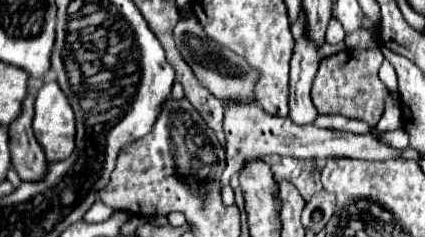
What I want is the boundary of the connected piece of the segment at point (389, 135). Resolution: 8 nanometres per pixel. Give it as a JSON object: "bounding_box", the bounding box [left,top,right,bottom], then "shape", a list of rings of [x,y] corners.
{"bounding_box":[370,128,408,150],"shape":[[[376,128],[370,130],[374,136],[378,136],[380,140],[384,140],[384,144],[390,144],[392,148],[398,148],[398,150],[406,150],[408,148],[408,136],[406,136],[406,130],[400,128],[400,130],[390,130],[390,132],[378,132]]]}

